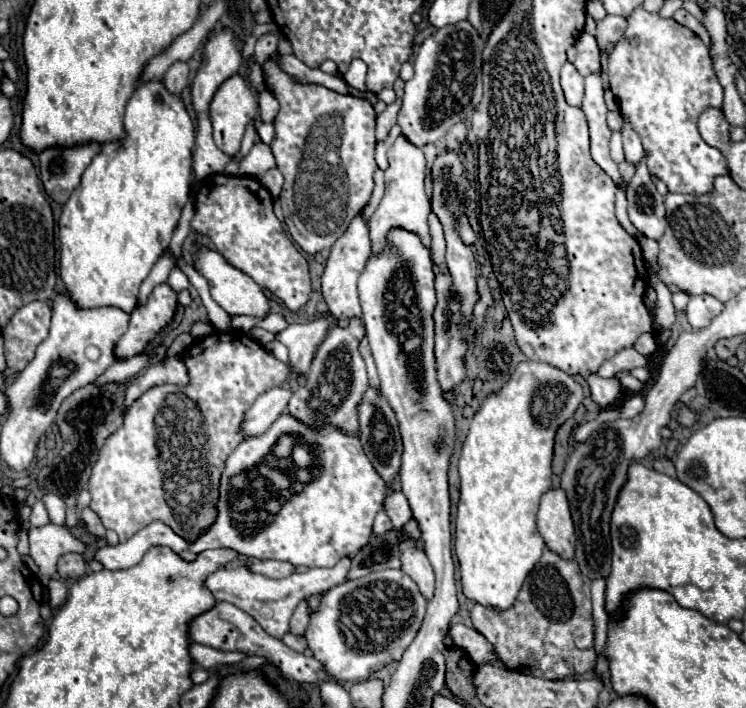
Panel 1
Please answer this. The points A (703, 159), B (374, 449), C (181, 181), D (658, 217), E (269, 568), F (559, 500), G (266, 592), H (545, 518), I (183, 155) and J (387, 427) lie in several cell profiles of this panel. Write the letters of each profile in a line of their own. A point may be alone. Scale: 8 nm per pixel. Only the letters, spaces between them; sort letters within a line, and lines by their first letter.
A
B J
C I
D
E
F H
G

